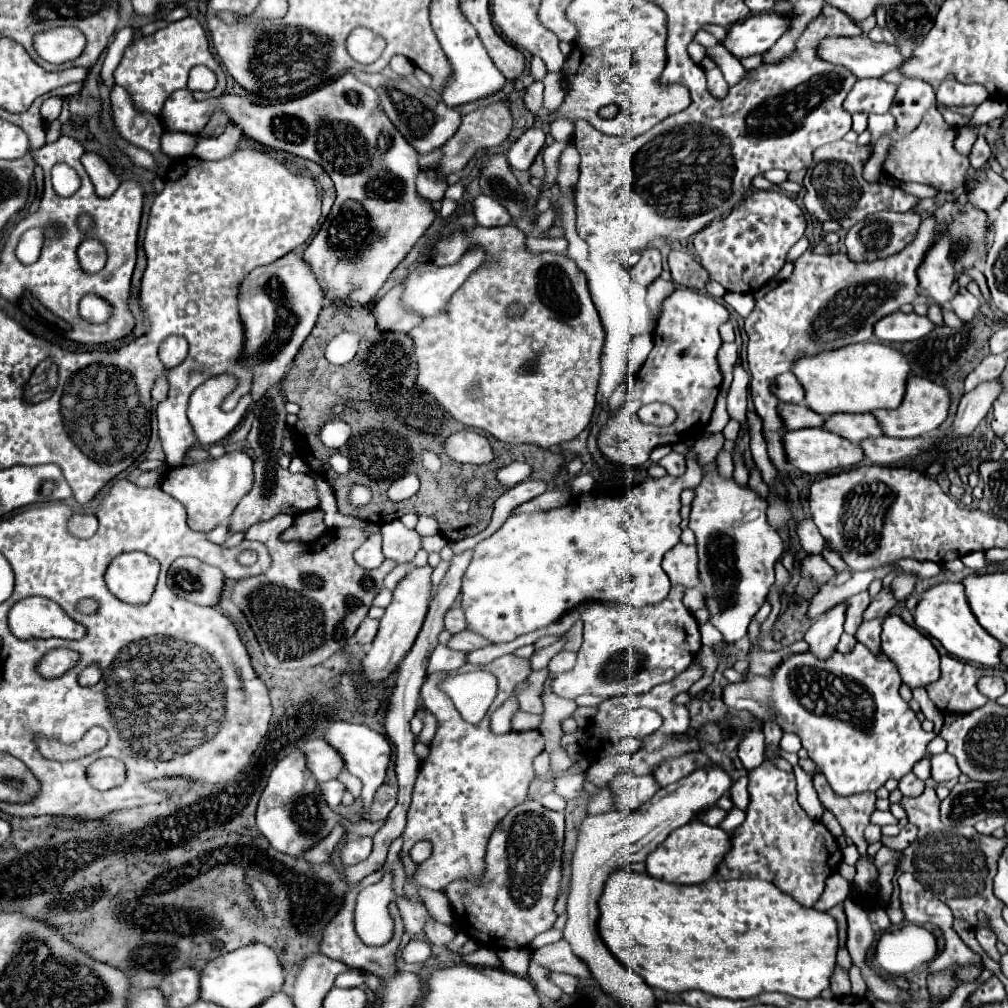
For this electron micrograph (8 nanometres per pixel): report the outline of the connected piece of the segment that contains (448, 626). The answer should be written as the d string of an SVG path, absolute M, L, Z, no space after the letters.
M449 609L443 617L443 627L449 633L459 633L465 629L465 621L463 621L463 609Z

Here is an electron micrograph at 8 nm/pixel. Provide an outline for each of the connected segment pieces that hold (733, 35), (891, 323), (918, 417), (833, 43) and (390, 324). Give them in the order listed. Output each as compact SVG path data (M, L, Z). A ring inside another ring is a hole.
M767 11L747 17L735 23L725 39L725 47L735 57L763 55L769 51L789 29L795 19L795 11Z
M891 313L875 323L875 337L883 343L905 343L927 337L933 329L935 323L917 313Z
M911 377L907 381L907 397L903 399L903 405L891 411L875 411L875 417L879 417L879 423L883 425L883 431L887 437L921 437L925 433L931 433L937 429L949 415L949 405L951 405L951 393L943 385L929 381L925 377ZM889 431L889 433L887 433ZM913 433L913 435L909 435Z
M865 35L851 39L831 37L821 41L819 57L837 65L845 65L857 75L857 79L883 77L885 73L905 65L905 55L897 45L875 43Z
M397 283L389 293L377 299L373 313L377 319L377 327L381 331L405 331L407 333L423 321L421 317L417 317L415 313L409 313L401 305L401 293L403 293L403 285Z

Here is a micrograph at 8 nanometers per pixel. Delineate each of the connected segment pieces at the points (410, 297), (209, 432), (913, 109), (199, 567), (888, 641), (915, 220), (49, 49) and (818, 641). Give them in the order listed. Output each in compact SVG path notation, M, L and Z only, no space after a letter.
M471 249L467 251L457 263L447 265L447 267L437 267L433 263L421 263L417 265L415 271L411 271L405 279L405 293L403 293L403 305L409 307L411 311L419 313L421 317L433 317L437 313L441 313L447 305L447 301L451 299L451 295L467 281L467 277L471 273L475 273L477 269L481 269L483 265L487 265L487 253L483 249Z
M215 375L191 393L187 413L197 435L197 443L203 447L225 439L241 423L247 407L251 405L251 397L245 395L231 413L221 411L221 403L229 395L229 389L225 387L225 381L231 381L229 377L233 375Z
M907 79L899 85L889 113L895 117L897 137L917 129L925 111L935 103L935 89L921 79Z
M179 557L167 571L167 585L173 593L199 605L215 607L223 587L223 573L195 557Z
M889 613L883 621L883 633L881 633L881 649L891 661L895 661L901 679L913 689L913 687L925 687L927 683L939 679L939 653L933 647L933 643L915 627L907 625L899 615Z
M911 209L907 213L871 213L865 221L861 221L859 225L855 225L847 237L845 237L845 245L847 245L847 255L851 261L855 263L865 263L865 261L875 261L875 259L885 259L889 255L895 255L899 251L903 251L917 235L921 225L921 215Z
M53 27L33 37L35 51L49 63L77 59L85 49L85 35L77 27Z
M841 603L835 609L829 609L827 613L823 613L805 633L809 651L817 659L825 661L837 651L837 643L843 633L843 623L845 623L845 605Z

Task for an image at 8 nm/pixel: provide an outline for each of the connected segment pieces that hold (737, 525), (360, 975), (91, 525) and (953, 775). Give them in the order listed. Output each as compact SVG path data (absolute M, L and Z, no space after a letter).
M717 469L711 473L705 473L701 483L693 489L695 497L691 503L691 519L689 529L697 537L697 549L699 549L699 577L701 577L701 589L707 593L707 609L711 611L711 623L723 633L725 641L735 643L741 637L747 635L747 625L751 617L761 609L771 585L775 583L775 563L783 555L783 539L779 533L775 533L767 525L765 509L767 501L753 491L749 485L735 483L733 477L723 477Z
M347 969L335 979L337 987L360 987L366 982L367 975L361 969Z
M79 514L69 519L69 533L78 538L89 538L98 529L98 520L94 515Z
M941 753L931 757L931 779L935 779L937 783L945 783L951 779L957 779L959 767L955 765L955 757L951 757L949 753Z

